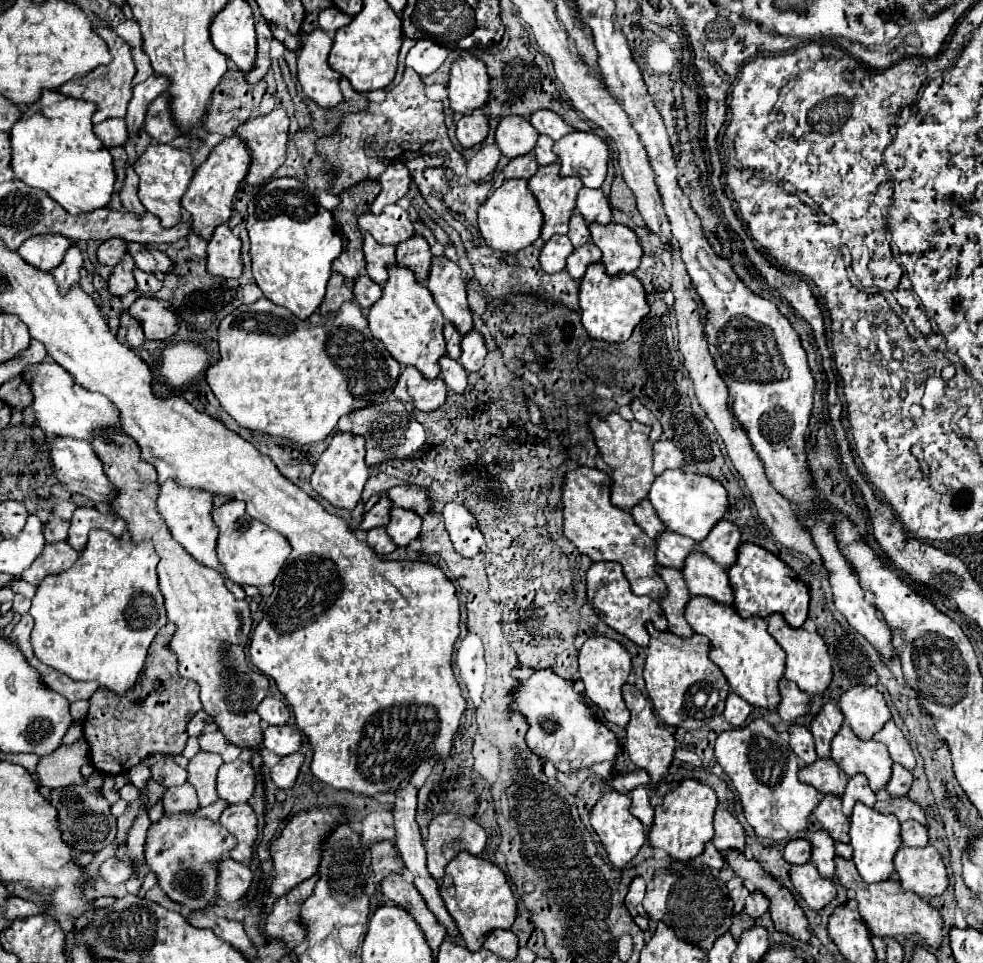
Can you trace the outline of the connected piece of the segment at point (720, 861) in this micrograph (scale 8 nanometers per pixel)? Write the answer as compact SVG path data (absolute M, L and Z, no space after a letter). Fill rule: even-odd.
M708 842L708 846L704 848L704 854L700 856L700 860L702 860L704 866L708 866L708 868L716 868L716 870L722 870L722 866L726 864L724 856L714 848L712 842Z

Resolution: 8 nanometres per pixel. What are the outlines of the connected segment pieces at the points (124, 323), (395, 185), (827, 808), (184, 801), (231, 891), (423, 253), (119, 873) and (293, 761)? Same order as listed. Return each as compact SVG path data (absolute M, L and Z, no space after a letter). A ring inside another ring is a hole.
M122 310L122 314L120 314L118 340L120 340L120 342L124 342L124 344L126 344L126 346L130 346L130 348L138 348L138 346L146 340L146 336L144 336L144 332L142 332L140 322L138 322L136 318L132 318L132 316L128 314L128 310Z
M400 160L400 162L392 162L384 174L378 178L382 190L376 198L376 202L372 204L372 214L382 214L384 206L388 204L396 204L406 192L408 192L408 186L410 186L410 174L408 174L408 168L406 164Z
M832 794L824 796L824 800L816 806L814 810L816 820L820 822L820 826L838 842L850 844L848 838L848 830L850 830L850 820L842 814L842 800L840 798L832 798Z
M190 782L168 788L162 802L164 802L164 814L178 814L180 810L196 810L198 808L198 796Z
M228 858L218 866L218 894L226 902L238 902L244 898L252 886L252 880L252 870L240 862Z
M412 236L408 242L400 242L400 246L396 246L396 260L400 266L410 268L418 282L424 284L428 280L432 254L428 242L422 236Z
M116 856L108 858L100 866L100 872L98 872L98 878L102 878L108 884L122 884L130 876L132 876L132 864L130 862L124 862L124 860L118 860Z
M296 752L292 756L284 756L274 768L272 768L272 780L278 784L278 788L290 788L296 782L296 776L300 772L300 766L304 762L304 754Z

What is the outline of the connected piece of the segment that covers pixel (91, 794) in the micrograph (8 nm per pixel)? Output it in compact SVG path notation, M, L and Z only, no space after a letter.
M88 784L82 786L66 786L54 788L48 796L50 804L58 810L58 822L62 830L62 840L72 846L72 850L86 850L86 852L100 852L116 838L116 818L110 812L108 800Z

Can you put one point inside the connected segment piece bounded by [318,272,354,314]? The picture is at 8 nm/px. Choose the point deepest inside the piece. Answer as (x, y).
(339, 290)

